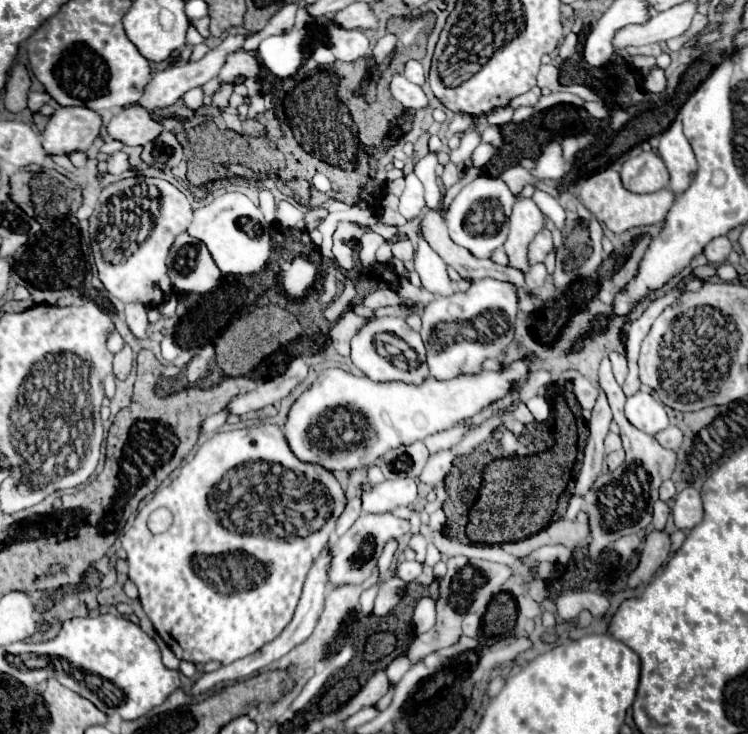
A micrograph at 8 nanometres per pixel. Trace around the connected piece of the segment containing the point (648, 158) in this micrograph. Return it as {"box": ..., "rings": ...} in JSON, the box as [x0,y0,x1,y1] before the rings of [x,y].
{"box":[620,151,670,193],"rings":[[[648,151],[626,159],[620,169],[620,179],[632,193],[654,193],[668,187],[670,175],[658,153]]]}

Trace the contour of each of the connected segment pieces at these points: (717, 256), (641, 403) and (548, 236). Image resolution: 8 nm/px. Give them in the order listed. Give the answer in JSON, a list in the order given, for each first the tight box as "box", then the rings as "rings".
[{"box":[704,237,732,265],"rings":[[[716,237],[716,239],[712,239],[712,241],[704,247],[706,259],[708,259],[710,263],[716,263],[716,265],[724,263],[724,261],[728,259],[728,253],[730,253],[730,251],[732,251],[732,243],[730,243],[728,237]]]},{"box":[626,391,668,435],"rings":[[[638,391],[634,397],[630,397],[630,415],[626,415],[628,421],[648,433],[648,435],[656,435],[658,431],[666,429],[668,423],[668,415],[666,409],[660,401],[656,401],[652,395]]]},{"box":[530,229,554,263],"rings":[[[542,229],[536,239],[532,241],[530,245],[530,261],[532,263],[538,263],[538,261],[544,261],[544,257],[554,249],[554,243],[552,243],[552,233],[548,229]]]}]

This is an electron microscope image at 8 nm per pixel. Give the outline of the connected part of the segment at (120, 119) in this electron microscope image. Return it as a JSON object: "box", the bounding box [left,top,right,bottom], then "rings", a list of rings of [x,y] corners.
{"box":[106,107,164,147],"rings":[[[128,107],[120,109],[112,117],[112,121],[106,125],[106,131],[112,139],[122,141],[128,147],[136,147],[154,141],[164,129],[156,119],[152,119],[150,111],[140,107]]]}

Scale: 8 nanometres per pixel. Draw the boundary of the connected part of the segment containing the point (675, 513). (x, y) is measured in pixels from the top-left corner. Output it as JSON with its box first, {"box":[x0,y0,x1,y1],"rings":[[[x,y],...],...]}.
{"box":[672,487,702,531],"rings":[[[692,487],[680,491],[672,505],[672,517],[676,527],[682,531],[690,531],[694,525],[698,525],[702,521],[700,493]]]}

